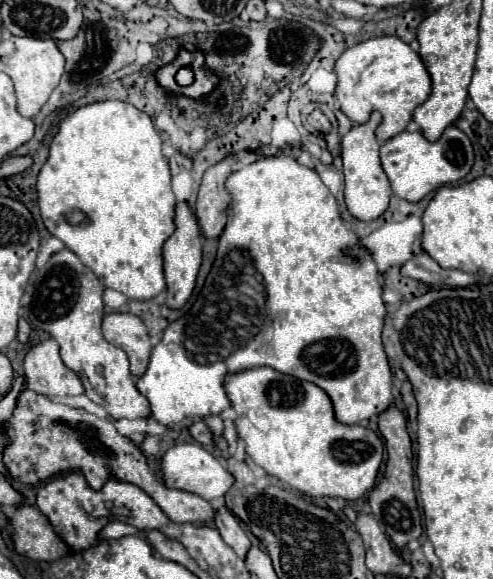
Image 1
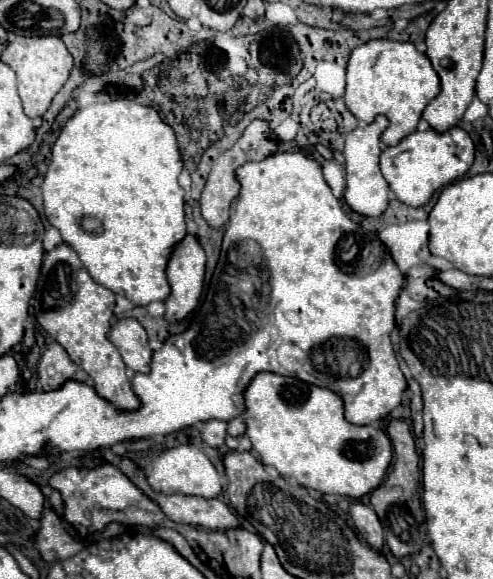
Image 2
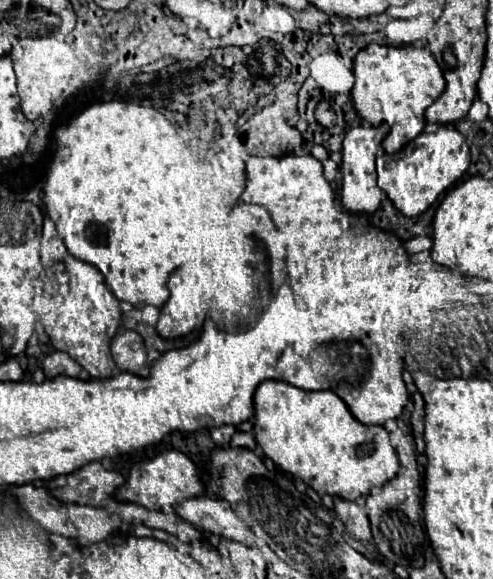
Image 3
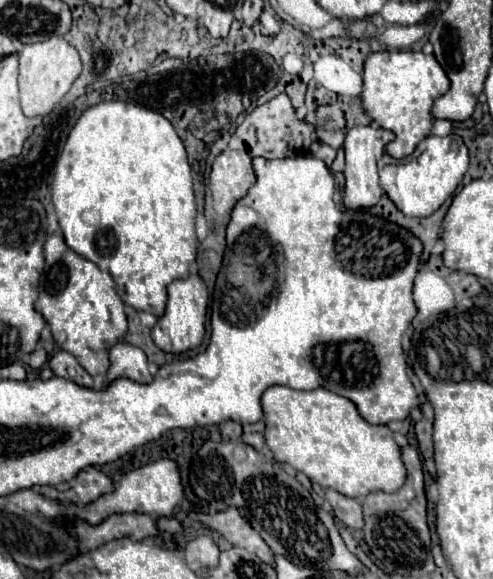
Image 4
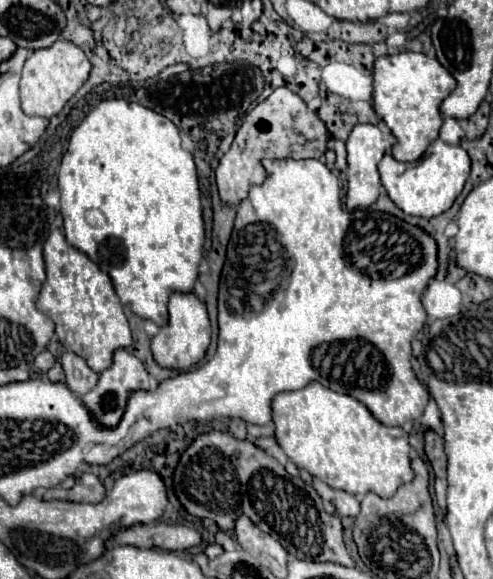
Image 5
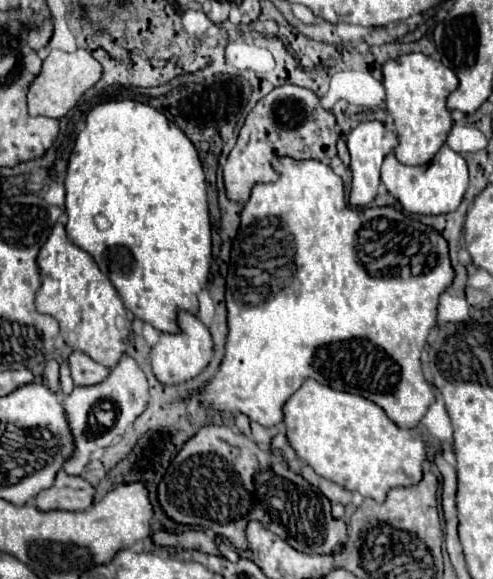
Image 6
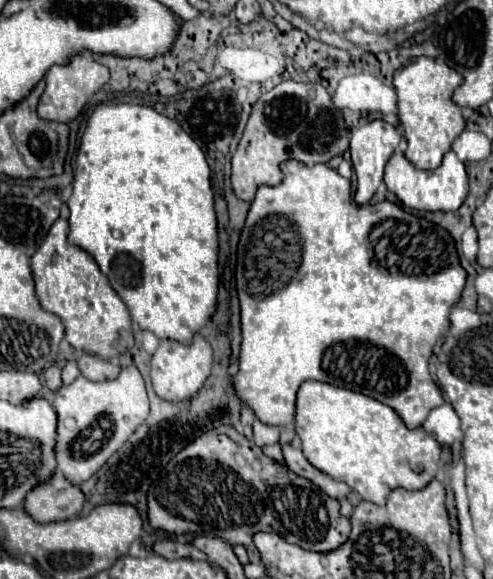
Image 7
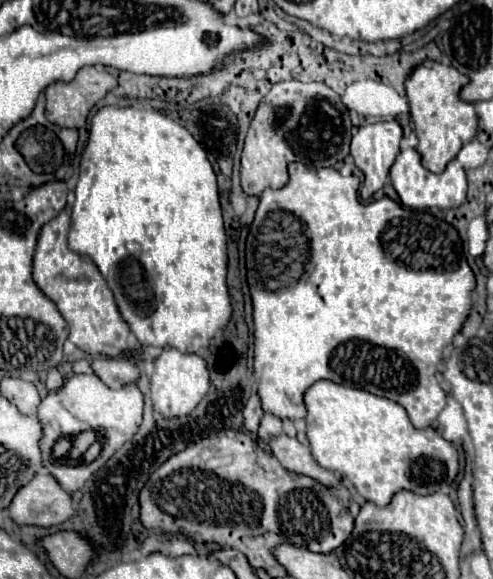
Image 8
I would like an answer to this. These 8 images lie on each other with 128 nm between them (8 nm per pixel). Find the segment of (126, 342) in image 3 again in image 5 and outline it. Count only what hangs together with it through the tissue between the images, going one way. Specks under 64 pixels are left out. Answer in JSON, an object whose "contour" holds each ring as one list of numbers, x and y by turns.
{"contour":[[120,348,120,350,114,352,114,364,100,374,98,384,90,392,82,394,80,400,82,400,82,404,86,406,86,410,90,412,92,420,98,426,112,430,112,428,116,428,120,424,130,394,136,392,136,390,148,390,148,388,150,388,148,386,148,372,146,372,144,364,136,356,132,356,128,350]]}

